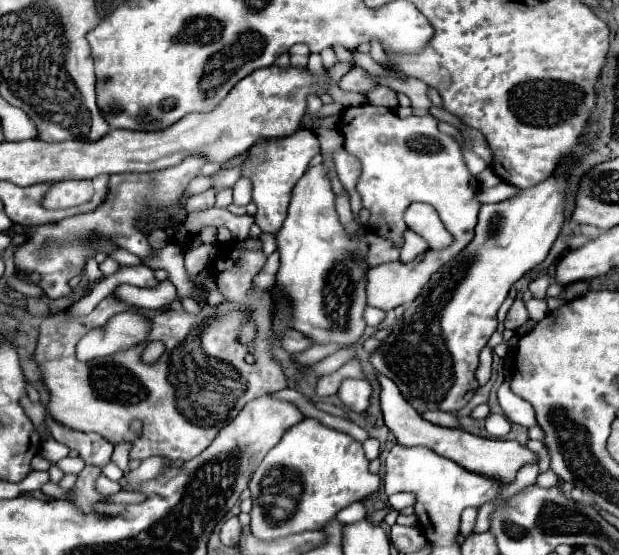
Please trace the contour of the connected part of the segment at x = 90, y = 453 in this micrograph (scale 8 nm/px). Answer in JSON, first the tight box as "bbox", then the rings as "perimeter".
{"bbox":[46,414,114,468],"perimeter":[[[46,414],[46,424],[48,424],[52,438],[74,448],[86,464],[102,468],[110,462],[114,446],[108,440],[104,440],[104,436],[94,434],[94,432],[86,434],[86,432],[76,432],[76,430],[64,428],[60,422],[52,420],[48,414]]]}

